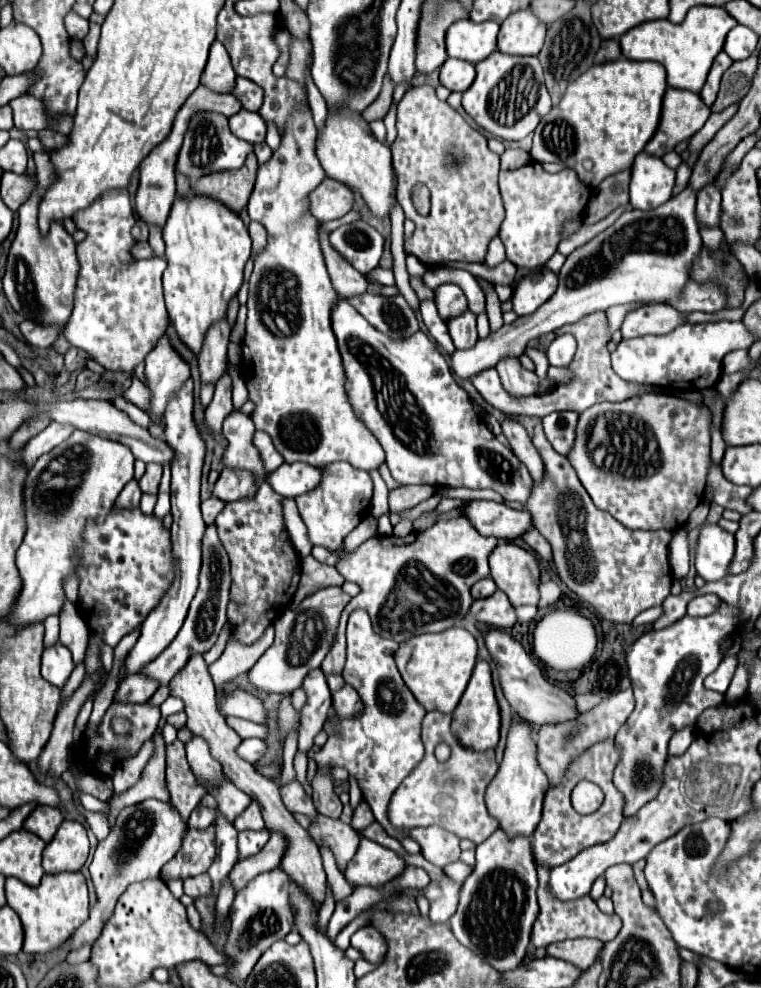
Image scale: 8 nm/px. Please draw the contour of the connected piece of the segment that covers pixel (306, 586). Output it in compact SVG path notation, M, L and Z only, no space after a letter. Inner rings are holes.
M308 554L306 558L302 558L302 580L300 580L300 588L298 588L290 608L298 608L306 596L310 596L322 588L342 586L342 582L344 580L334 566L322 564L312 554Z

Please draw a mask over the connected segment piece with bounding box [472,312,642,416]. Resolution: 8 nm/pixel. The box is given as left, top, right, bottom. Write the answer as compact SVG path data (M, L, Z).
M594 312L590 316L584 316L578 320L578 324L568 324L562 326L556 334L572 334L578 342L578 352L570 364L570 370L574 372L576 380L572 384L556 386L552 394L546 396L526 396L526 398L516 398L510 396L502 382L498 372L492 368L490 372L482 372L478 380L472 380L476 390L482 394L482 398L492 404L494 408L506 412L506 414L526 414L526 416L546 416L550 412L560 412L560 410L574 410L574 412L584 412L586 408L598 404L598 402L620 402L626 400L634 394L640 394L642 386L640 384L626 384L622 378L618 378L610 366L610 352L606 350L606 344L610 342L610 336L606 332L606 314L604 312Z

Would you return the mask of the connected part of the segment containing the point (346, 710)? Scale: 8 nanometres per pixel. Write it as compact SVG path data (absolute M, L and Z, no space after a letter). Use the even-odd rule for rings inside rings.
M344 684L340 690L332 692L332 708L338 716L350 716L350 714L358 712L358 708L362 708L362 704L360 704L354 688L350 684Z

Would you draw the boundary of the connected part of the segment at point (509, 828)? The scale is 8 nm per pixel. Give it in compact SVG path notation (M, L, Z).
M512 720L512 728L508 732L506 750L504 750L504 760L498 768L498 774L486 788L488 812L496 820L500 820L500 828L508 836L518 836L518 834L532 836L532 832L536 830L540 822L540 812L542 812L546 790L548 790L548 778L538 764L536 734L528 722Z

